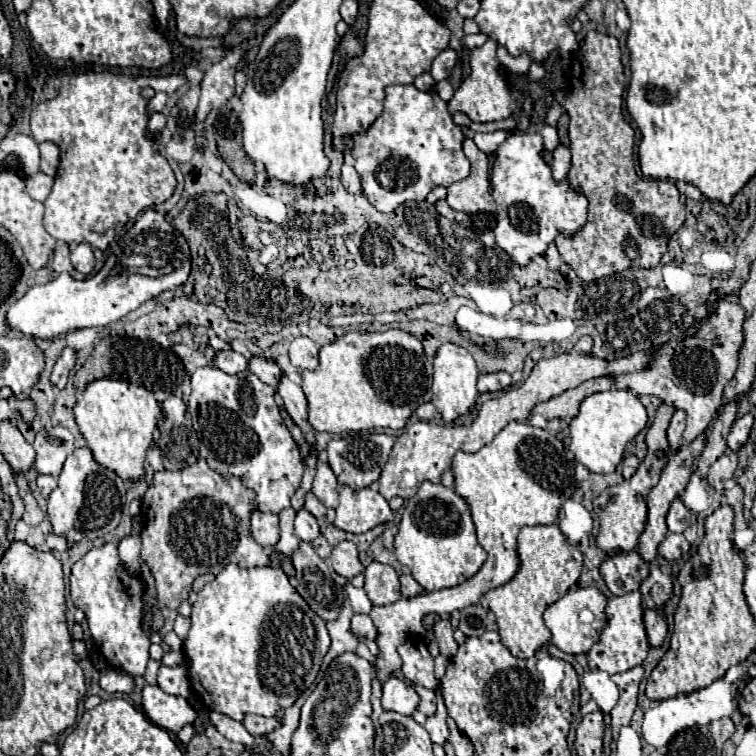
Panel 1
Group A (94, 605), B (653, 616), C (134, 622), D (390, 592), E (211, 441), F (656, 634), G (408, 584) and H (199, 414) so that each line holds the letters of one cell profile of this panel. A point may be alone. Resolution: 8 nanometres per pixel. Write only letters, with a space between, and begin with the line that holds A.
A C
B F
D
E H
G

